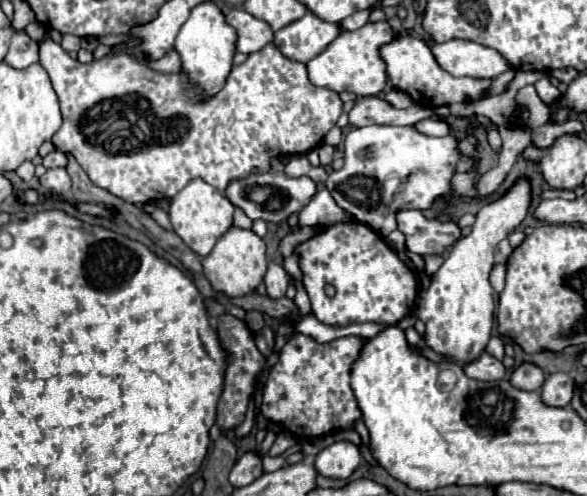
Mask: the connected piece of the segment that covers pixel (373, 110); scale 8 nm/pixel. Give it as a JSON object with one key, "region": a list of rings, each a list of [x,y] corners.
{"region":[[[359,97],[355,107],[349,111],[349,123],[353,127],[365,127],[373,123],[395,123],[395,125],[415,125],[417,121],[433,115],[431,109],[411,105],[409,109],[393,109],[387,101],[379,97]]]}

